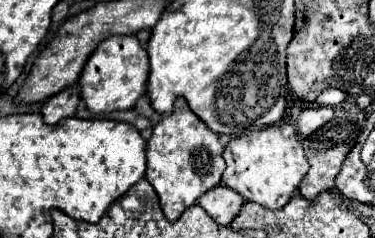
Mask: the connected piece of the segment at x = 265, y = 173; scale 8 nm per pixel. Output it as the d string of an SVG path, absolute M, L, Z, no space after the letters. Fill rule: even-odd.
M273 124L269 128L263 128L263 130L245 134L245 136L237 136L225 146L223 158L225 158L225 164L227 164L227 168L223 172L223 184L229 186L231 190L239 192L245 200L257 202L257 204L261 204L269 210L283 208L293 198L293 194L299 188L299 182L303 180L303 176L309 170L309 162L307 162L307 156L303 152L303 144L299 142L291 124Z

